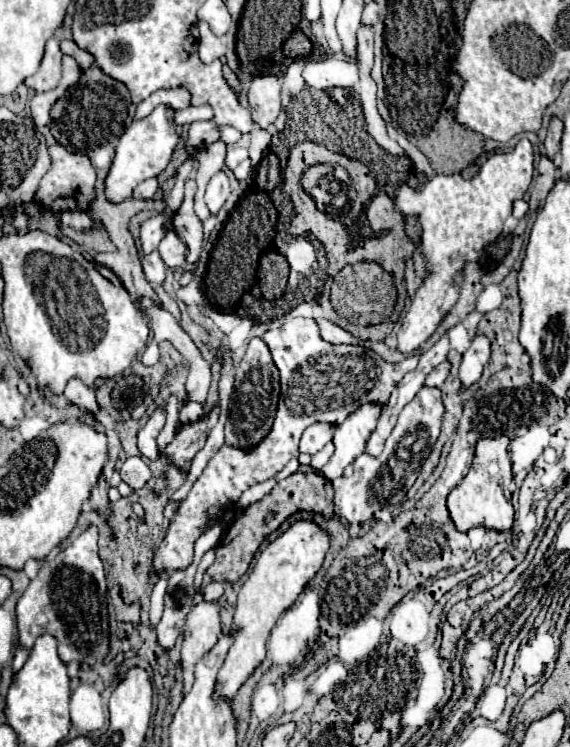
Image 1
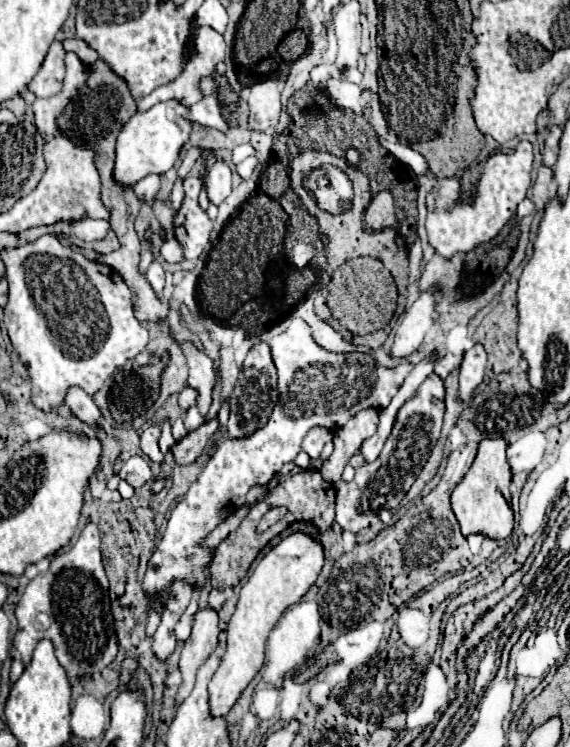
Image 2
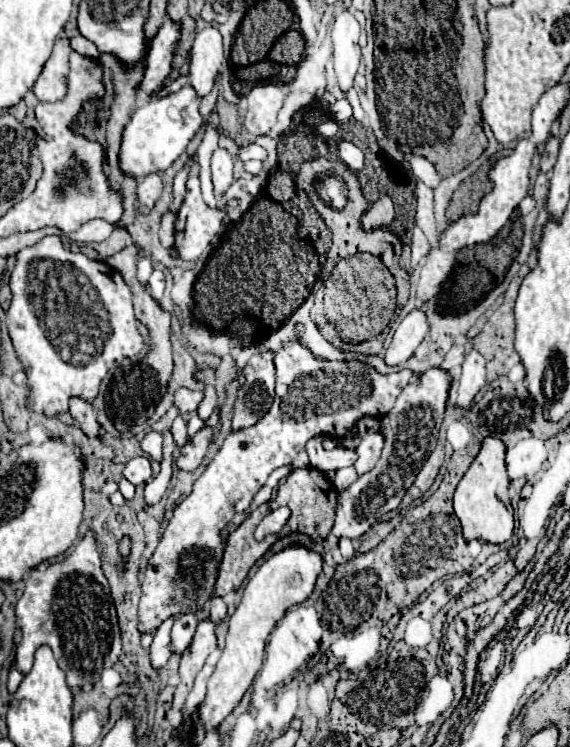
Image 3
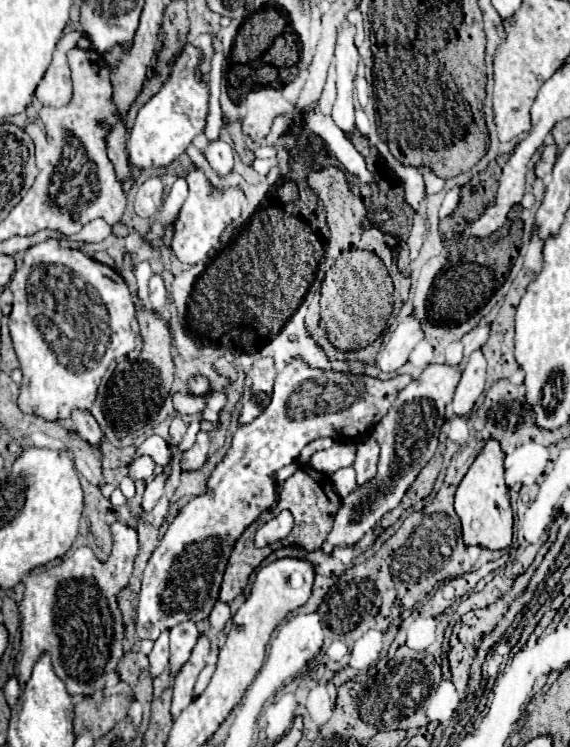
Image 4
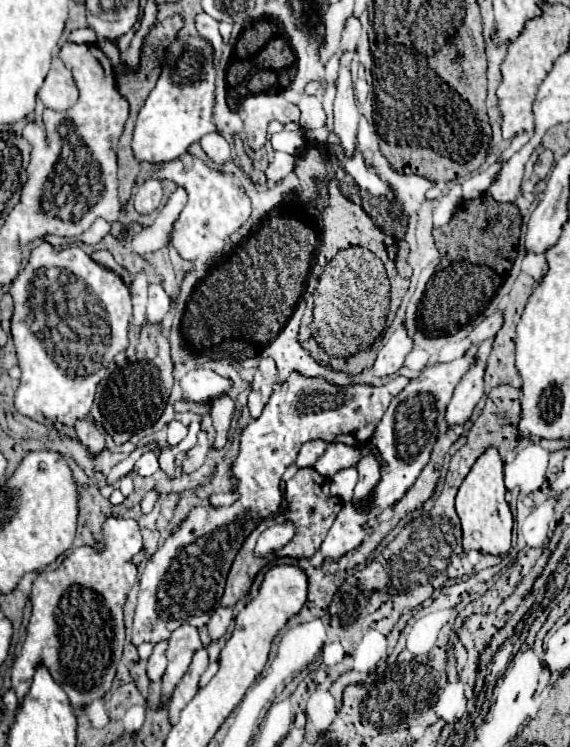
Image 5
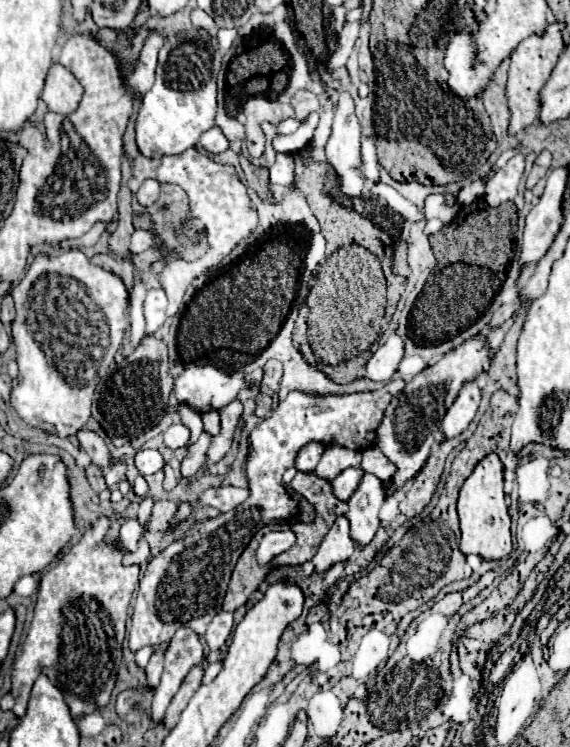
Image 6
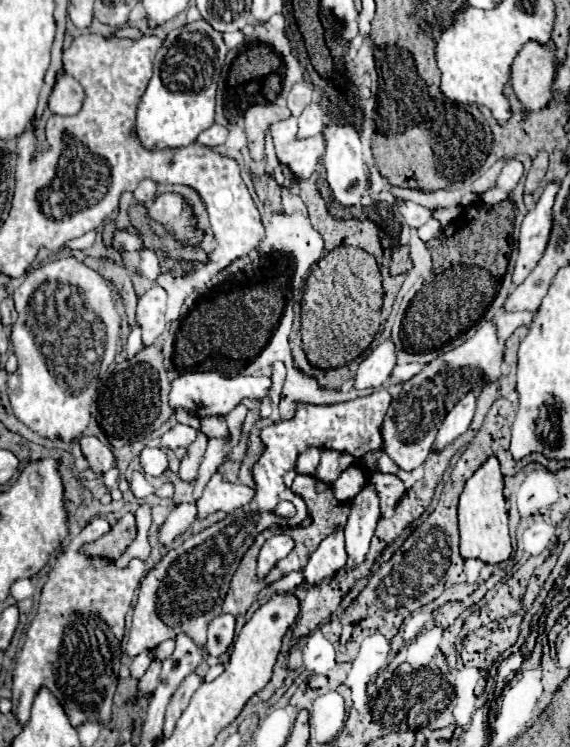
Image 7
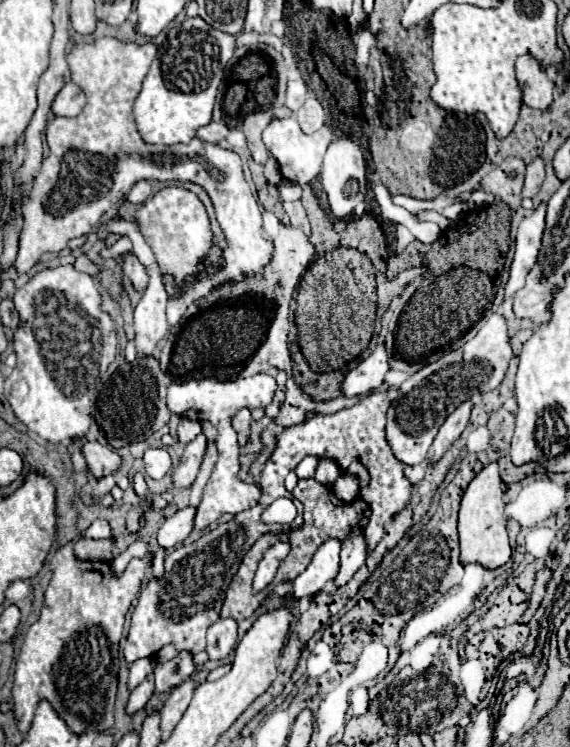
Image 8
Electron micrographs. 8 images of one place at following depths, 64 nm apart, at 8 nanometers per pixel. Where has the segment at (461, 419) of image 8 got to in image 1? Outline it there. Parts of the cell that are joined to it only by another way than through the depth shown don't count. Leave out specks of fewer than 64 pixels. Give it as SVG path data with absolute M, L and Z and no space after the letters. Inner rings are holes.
M476 334L470 348L462 356L460 364L462 386L474 384L482 376L482 368L488 362L488 358L490 358L490 340L486 334Z

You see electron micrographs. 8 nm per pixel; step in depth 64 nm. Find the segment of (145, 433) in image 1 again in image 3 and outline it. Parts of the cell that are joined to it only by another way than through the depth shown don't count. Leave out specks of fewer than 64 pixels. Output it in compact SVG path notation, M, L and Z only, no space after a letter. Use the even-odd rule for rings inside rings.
M154 430L148 432L148 434L142 438L140 446L142 446L142 450L144 450L152 460L156 460L156 462L162 460L162 436L160 436L160 432L154 432Z

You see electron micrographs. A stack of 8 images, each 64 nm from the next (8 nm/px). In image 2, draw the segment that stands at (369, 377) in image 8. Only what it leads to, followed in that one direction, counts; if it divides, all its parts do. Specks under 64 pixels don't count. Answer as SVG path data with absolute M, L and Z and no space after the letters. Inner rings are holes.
M430 288L420 292L418 300L406 310L402 324L396 330L396 340L392 346L392 356L406 358L420 348L426 334L434 326L436 300L440 296L440 288Z

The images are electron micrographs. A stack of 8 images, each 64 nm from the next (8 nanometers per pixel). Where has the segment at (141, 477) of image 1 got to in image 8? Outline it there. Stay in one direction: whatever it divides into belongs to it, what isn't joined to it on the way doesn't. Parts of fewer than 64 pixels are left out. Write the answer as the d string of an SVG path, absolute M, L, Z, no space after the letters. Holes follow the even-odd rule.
M148 448L142 456L144 466L146 466L146 474L154 480L160 480L162 476L166 476L170 472L170 454L164 448Z

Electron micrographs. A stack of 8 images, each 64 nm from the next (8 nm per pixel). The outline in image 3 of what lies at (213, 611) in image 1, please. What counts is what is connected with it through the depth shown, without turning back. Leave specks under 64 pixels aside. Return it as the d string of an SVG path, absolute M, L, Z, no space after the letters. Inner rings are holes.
M204 618L196 626L192 644L184 650L180 658L180 684L174 692L174 708L182 710L186 696L192 690L196 674L202 670L206 658L216 650L216 624L210 618Z

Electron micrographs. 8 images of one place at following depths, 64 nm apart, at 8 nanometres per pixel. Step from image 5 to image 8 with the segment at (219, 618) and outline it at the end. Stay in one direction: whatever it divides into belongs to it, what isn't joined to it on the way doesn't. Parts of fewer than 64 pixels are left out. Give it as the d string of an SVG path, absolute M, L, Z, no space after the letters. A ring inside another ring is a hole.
M220 618L208 628L208 646L206 652L210 660L226 658L238 640L238 624L234 618Z

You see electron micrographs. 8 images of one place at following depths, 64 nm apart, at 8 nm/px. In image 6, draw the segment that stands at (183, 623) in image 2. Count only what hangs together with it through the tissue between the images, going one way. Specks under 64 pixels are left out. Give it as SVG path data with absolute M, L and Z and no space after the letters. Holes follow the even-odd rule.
M182 626L176 630L174 638L168 644L166 650L166 662L164 672L158 688L154 690L154 702L152 702L152 720L162 720L164 712L172 700L172 696L178 692L184 676L188 670L202 660L202 642L200 636L190 630L188 626Z

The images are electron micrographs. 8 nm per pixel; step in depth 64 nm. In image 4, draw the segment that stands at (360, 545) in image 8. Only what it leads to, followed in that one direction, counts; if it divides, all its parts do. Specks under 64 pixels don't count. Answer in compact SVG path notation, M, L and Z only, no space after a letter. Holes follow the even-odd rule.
M368 434L364 440L356 442L356 448L358 448L358 456L356 456L356 462L354 462L354 470L358 474L358 484L364 484L376 472L380 444Z

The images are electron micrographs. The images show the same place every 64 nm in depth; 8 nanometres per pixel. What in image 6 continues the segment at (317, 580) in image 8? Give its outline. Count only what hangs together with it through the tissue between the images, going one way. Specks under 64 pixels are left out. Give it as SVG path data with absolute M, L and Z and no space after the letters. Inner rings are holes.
M340 516L326 534L326 538L322 540L316 556L312 558L316 572L322 572L336 562L350 560L354 556L354 550L356 542L350 536L350 520L346 516Z

